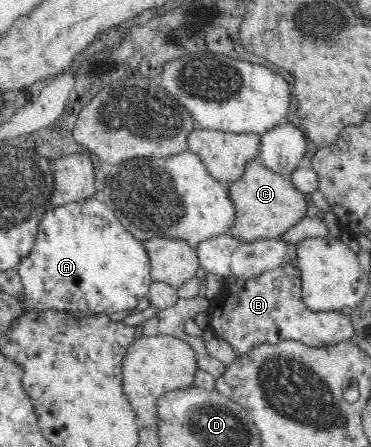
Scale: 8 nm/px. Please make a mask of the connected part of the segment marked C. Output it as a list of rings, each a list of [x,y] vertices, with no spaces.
[[[259,160],[245,164],[245,172],[237,181],[227,185],[228,194],[235,204],[236,216],[229,235],[242,241],[279,239],[289,228],[299,224],[307,213],[305,194],[296,187],[291,176],[269,170]]]

